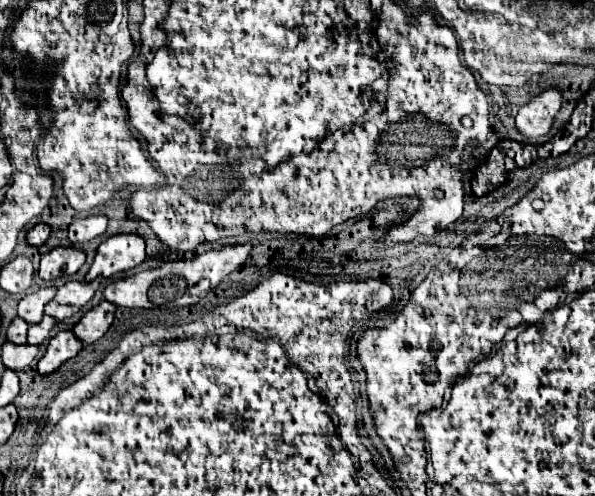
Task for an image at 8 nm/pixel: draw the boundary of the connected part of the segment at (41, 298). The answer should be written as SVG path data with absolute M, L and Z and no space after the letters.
M44 287L44 289L38 289L38 291L30 293L30 295L26 295L18 303L18 317L22 317L24 321L28 321L30 325L40 323L42 315L44 315L44 305L48 301L52 301L54 295L56 295L54 287Z

